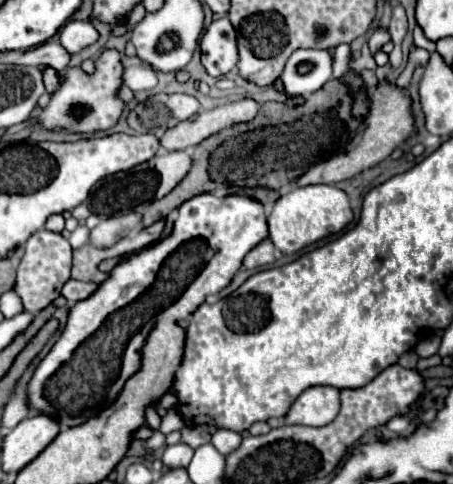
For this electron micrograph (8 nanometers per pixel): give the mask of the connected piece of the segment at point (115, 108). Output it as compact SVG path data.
M105 51L99 61L95 63L95 73L85 75L81 67L67 69L65 83L51 95L51 101L45 109L35 109L31 119L41 123L45 129L65 129L65 131L77 131L77 133L93 133L113 127L125 103L117 99L117 89L121 87L123 79L123 65L121 65L121 53L117 51Z

